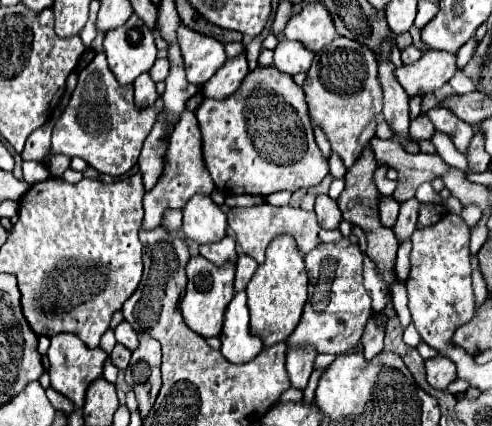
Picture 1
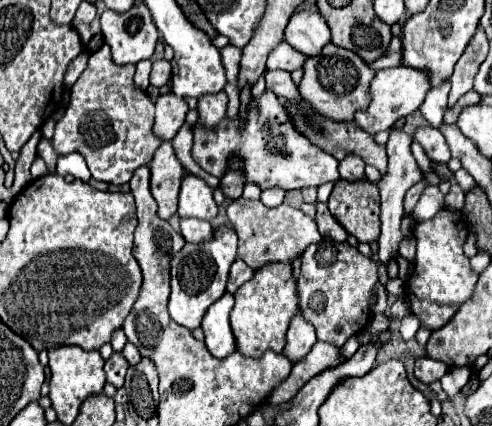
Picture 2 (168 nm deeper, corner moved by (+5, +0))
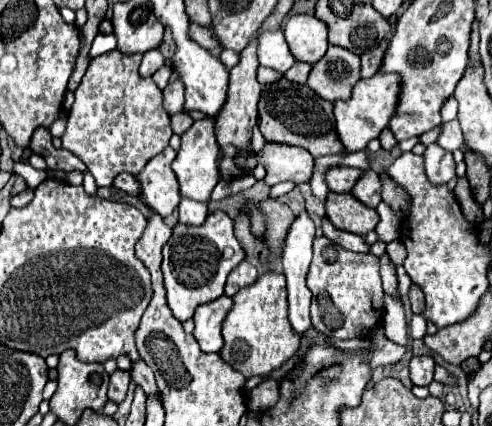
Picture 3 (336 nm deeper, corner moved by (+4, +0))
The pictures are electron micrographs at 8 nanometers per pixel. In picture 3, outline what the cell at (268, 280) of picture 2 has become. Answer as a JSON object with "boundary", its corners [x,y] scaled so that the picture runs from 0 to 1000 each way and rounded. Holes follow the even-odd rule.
{"boundary":[[[539,638],[518,667],[490,676],[474,695],[474,718],[453,756],[453,817],[449,840],[470,854],[498,887],[547,883],[571,864],[591,836],[604,831],[612,789],[604,789],[583,746],[583,676],[579,648],[563,638]]]}

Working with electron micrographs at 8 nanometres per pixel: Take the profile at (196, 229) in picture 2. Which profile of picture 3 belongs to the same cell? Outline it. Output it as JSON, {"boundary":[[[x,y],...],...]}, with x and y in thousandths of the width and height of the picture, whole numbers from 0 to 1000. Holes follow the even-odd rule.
{"boundary":[[[368,465],[368,474],[364,474],[364,521],[372,521],[372,526],[413,526],[417,512],[421,512],[421,479]]]}

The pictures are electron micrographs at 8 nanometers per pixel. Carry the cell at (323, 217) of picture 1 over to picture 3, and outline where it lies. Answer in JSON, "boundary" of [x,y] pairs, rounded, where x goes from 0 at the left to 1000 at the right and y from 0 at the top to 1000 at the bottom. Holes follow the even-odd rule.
{"boundary":[[[657,512],[657,549],[661,549],[673,568],[697,577],[701,587],[713,587],[713,592],[742,592],[742,596],[754,592],[754,577],[742,568],[738,554],[726,554],[726,549],[713,549],[713,545],[697,545],[697,540],[685,540],[665,512]]]}

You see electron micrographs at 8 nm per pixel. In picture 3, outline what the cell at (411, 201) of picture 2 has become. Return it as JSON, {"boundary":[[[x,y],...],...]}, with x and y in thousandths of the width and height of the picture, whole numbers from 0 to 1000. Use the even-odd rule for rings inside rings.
{"boundary":[[[892,338],[868,343],[864,362],[864,399],[876,432],[904,432],[925,413],[925,380],[917,357],[900,352]]]}

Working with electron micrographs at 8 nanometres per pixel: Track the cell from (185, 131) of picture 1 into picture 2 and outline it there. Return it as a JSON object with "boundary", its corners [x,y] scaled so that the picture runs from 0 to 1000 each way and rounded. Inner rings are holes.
{"boundary":[[[346,329],[329,333],[305,380],[305,446],[321,479],[321,507],[341,516],[358,502],[362,488],[362,451],[370,418],[378,413],[378,394],[358,371],[358,352]]]}

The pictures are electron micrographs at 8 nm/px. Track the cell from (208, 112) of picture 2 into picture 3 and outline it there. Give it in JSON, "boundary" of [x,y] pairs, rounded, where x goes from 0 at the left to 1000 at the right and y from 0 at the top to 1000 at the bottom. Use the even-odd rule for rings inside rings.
{"boundary":[[[429,277],[392,286],[392,296],[368,319],[368,347],[360,357],[360,371],[352,376],[352,404],[360,408],[360,423],[368,437],[368,460],[380,460],[380,465],[392,465],[404,474],[425,469],[429,446],[445,427],[441,366],[445,366],[445,343],[437,329],[437,286]]]}

